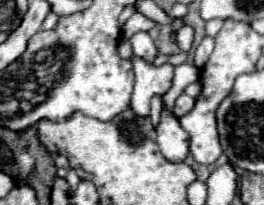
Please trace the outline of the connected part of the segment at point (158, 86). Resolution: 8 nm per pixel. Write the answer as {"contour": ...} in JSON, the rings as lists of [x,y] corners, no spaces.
{"contour":[[[132,58],[134,62],[134,74],[136,74],[136,84],[134,84],[134,94],[132,94],[132,110],[136,116],[148,116],[150,112],[150,98],[166,94],[172,86],[172,76],[174,76],[174,66],[172,64],[162,64],[162,66],[152,66],[140,58]]]}

